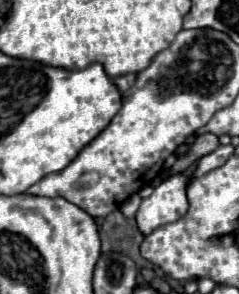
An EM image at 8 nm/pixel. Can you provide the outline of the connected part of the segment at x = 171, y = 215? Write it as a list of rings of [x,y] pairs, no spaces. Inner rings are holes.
[[[174,174],[160,186],[156,186],[148,198],[142,200],[136,212],[136,224],[144,236],[156,230],[158,226],[176,222],[186,214],[186,184],[188,178],[184,174]]]

